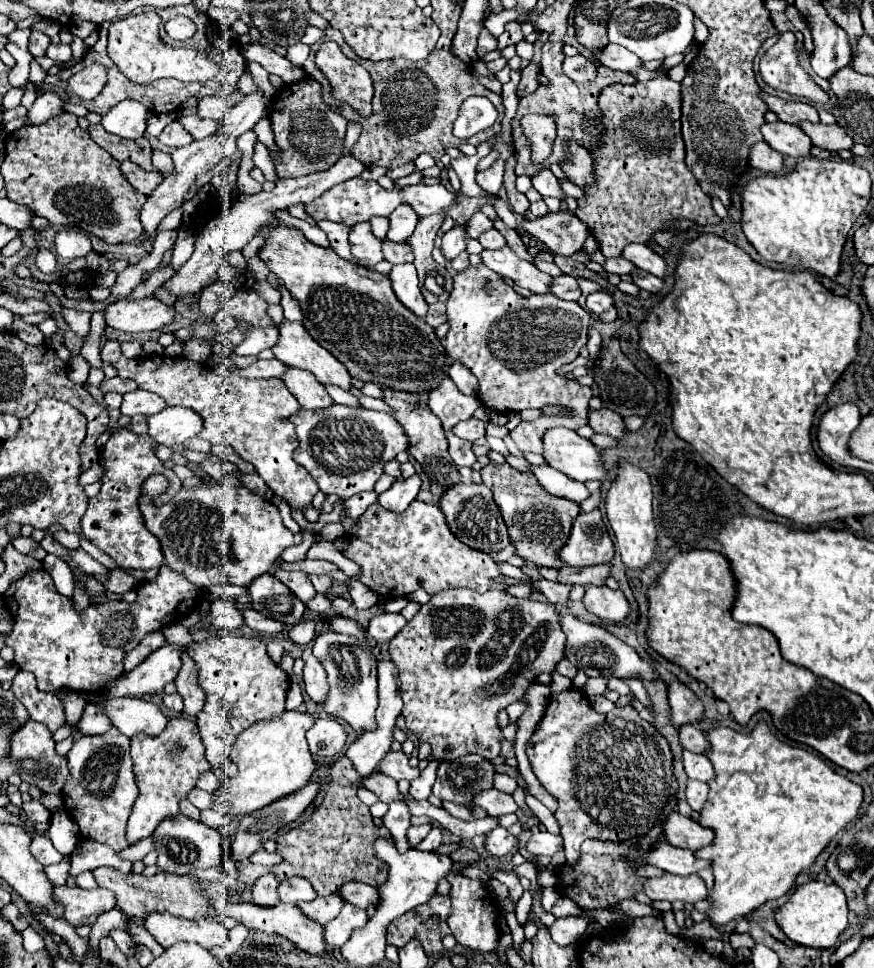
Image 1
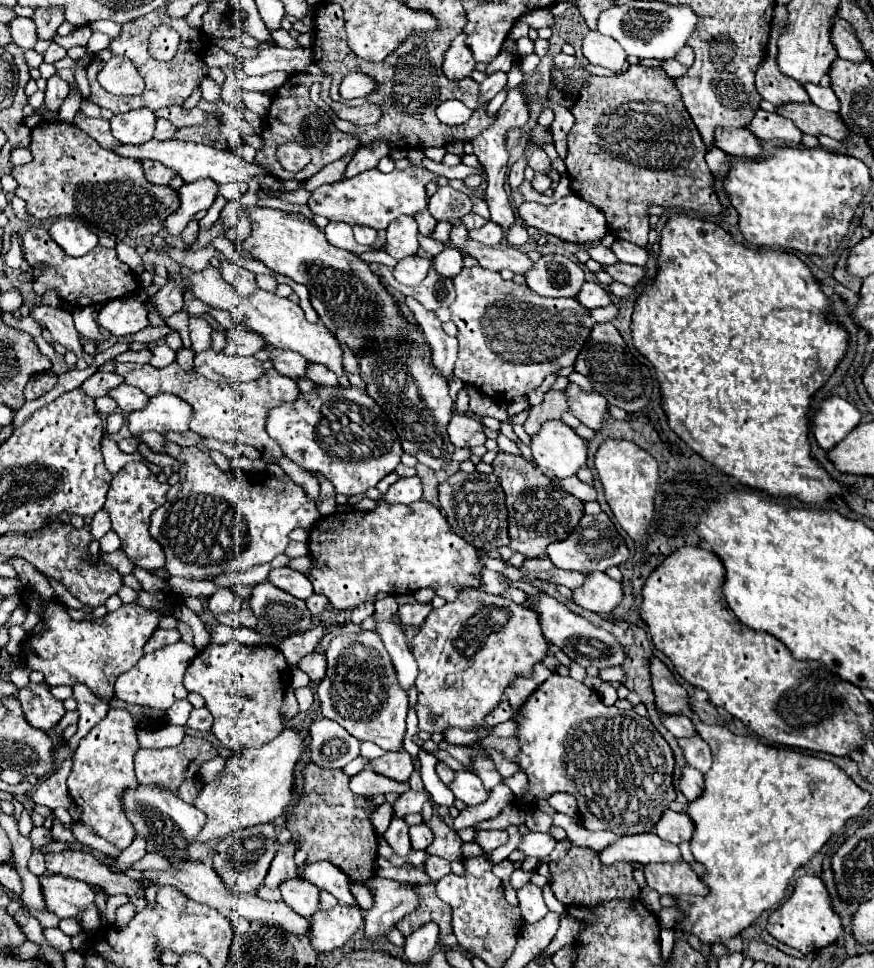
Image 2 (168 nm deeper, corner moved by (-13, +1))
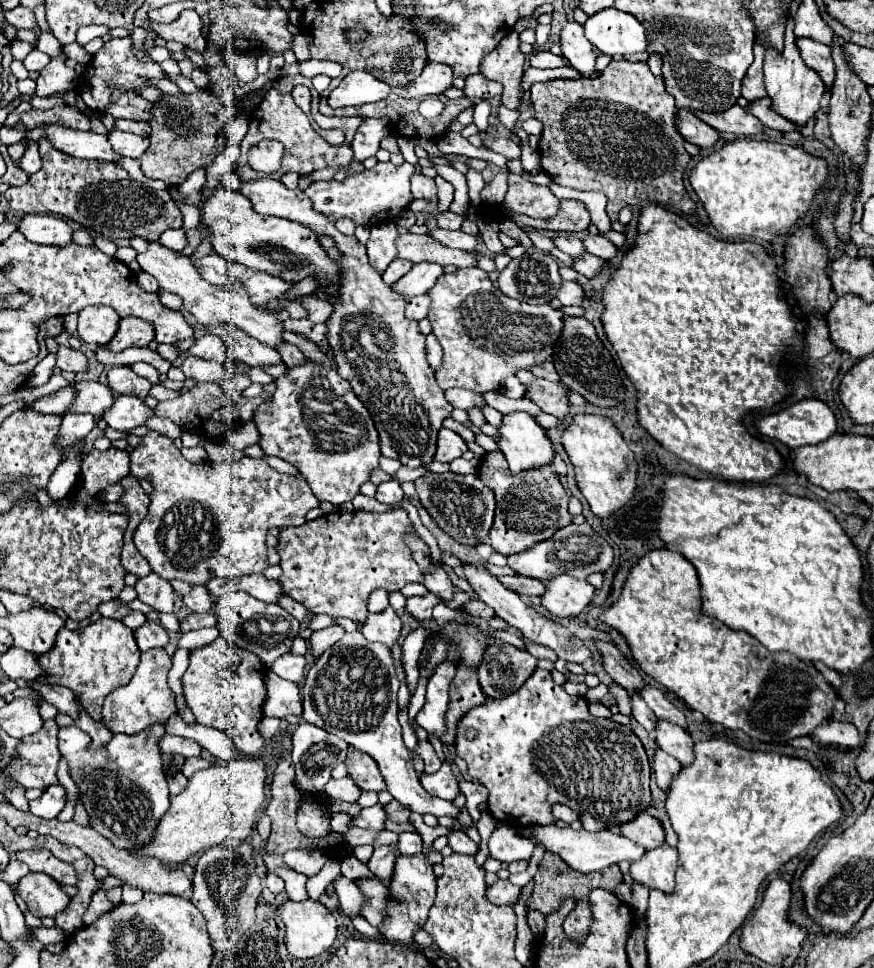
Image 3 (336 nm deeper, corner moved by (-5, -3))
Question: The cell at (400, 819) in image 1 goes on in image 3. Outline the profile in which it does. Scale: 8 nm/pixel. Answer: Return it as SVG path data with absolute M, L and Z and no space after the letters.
M380 846L372 852L366 866L378 880L390 882L392 872L394 872L394 860L396 860L396 848L394 846Z

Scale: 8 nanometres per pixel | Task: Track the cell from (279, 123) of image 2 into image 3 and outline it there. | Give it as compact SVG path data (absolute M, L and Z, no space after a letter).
M284 76L284 78L278 78L274 80L274 86L276 88L270 88L264 96L264 100L260 102L258 110L250 116L250 128L248 128L248 134L244 136L244 140L240 142L240 158L236 162L236 168L234 172L238 174L240 180L254 180L254 178L260 178L260 174L256 174L248 162L246 162L246 154L250 150L250 146L258 144L258 140L264 140L264 138L274 138L274 140L280 140L284 144L284 158L282 158L282 166L272 172L270 178L276 178L280 180L282 174L290 172L290 170L296 170L298 174L310 174L310 172L316 172L320 168L326 168L326 166L348 166L352 162L352 148L350 148L350 142L352 140L346 140L342 146L330 146L326 140L322 140L314 128L310 126L308 122L308 116L294 104L292 100L292 88L298 86L298 84L304 84L308 86L310 80L304 78L304 76Z

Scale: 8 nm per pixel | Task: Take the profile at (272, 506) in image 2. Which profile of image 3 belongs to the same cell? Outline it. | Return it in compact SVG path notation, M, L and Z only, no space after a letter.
M148 432L142 442L130 454L130 476L138 480L148 480L152 492L148 494L150 506L144 520L138 524L134 534L134 544L138 552L148 560L152 570L164 580L184 580L190 584L206 584L210 578L236 578L246 574L260 574L266 564L266 534L270 528L300 526L306 512L318 506L316 496L310 492L306 480L298 476L288 476L270 468L264 460L242 458L224 462L188 462L168 436L158 432Z

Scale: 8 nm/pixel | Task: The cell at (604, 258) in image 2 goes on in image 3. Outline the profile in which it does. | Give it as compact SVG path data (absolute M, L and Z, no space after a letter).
M558 232L558 234L552 236L552 242L554 242L554 246L556 246L558 250L566 252L566 254L572 256L572 258L578 258L580 254L586 252L584 246L582 246L580 236L576 236L574 232Z

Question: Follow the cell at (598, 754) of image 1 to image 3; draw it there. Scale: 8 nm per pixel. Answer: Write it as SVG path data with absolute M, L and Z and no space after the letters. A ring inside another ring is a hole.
M536 668L532 672L532 676L510 696L506 698L488 698L482 706L474 706L470 708L458 722L458 730L456 730L456 740L454 740L454 746L456 746L456 756L464 758L466 764L468 764L468 774L472 778L478 778L478 782L482 786L486 786L488 790L488 812L500 820L500 822L506 822L510 826L548 826L548 824L554 824L556 818L552 816L552 806L554 804L564 804L564 806L570 806L574 812L578 812L580 816L580 822L584 824L586 830L590 832L598 832L598 830L614 830L622 824L622 822L628 822L632 820L638 812L642 812L644 808L648 808L652 804L652 796L650 796L650 788L648 788L648 782L650 782L650 762L648 762L648 754L642 746L642 742L636 738L636 734L626 728L626 726L620 726L608 718L594 718L590 712L588 712L588 702L586 698L582 696L570 696L564 692L562 686L554 684L554 680L550 678L550 672L548 670L540 670ZM474 726L478 730L478 738L476 740L466 740L466 730Z

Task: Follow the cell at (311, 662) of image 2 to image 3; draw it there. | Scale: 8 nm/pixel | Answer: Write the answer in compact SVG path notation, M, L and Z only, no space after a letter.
M286 652L284 656L280 656L280 658L272 664L272 670L274 670L280 678L284 678L284 680L300 682L300 680L304 678L304 666L306 666L304 656Z

